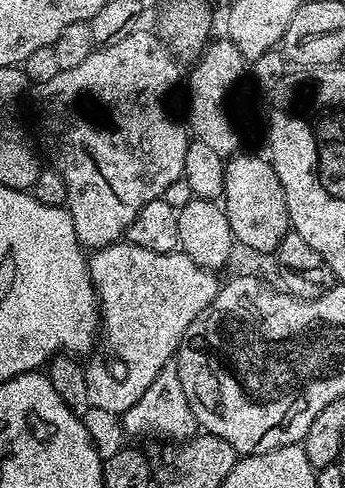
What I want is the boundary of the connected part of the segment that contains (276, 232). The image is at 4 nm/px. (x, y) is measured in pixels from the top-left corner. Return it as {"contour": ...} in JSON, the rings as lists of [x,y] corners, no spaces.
{"contour":[[[244,153],[231,155],[224,168],[224,215],[230,220],[232,237],[239,245],[241,242],[248,250],[272,256],[282,244],[282,236],[290,233],[286,196],[267,157]]]}

